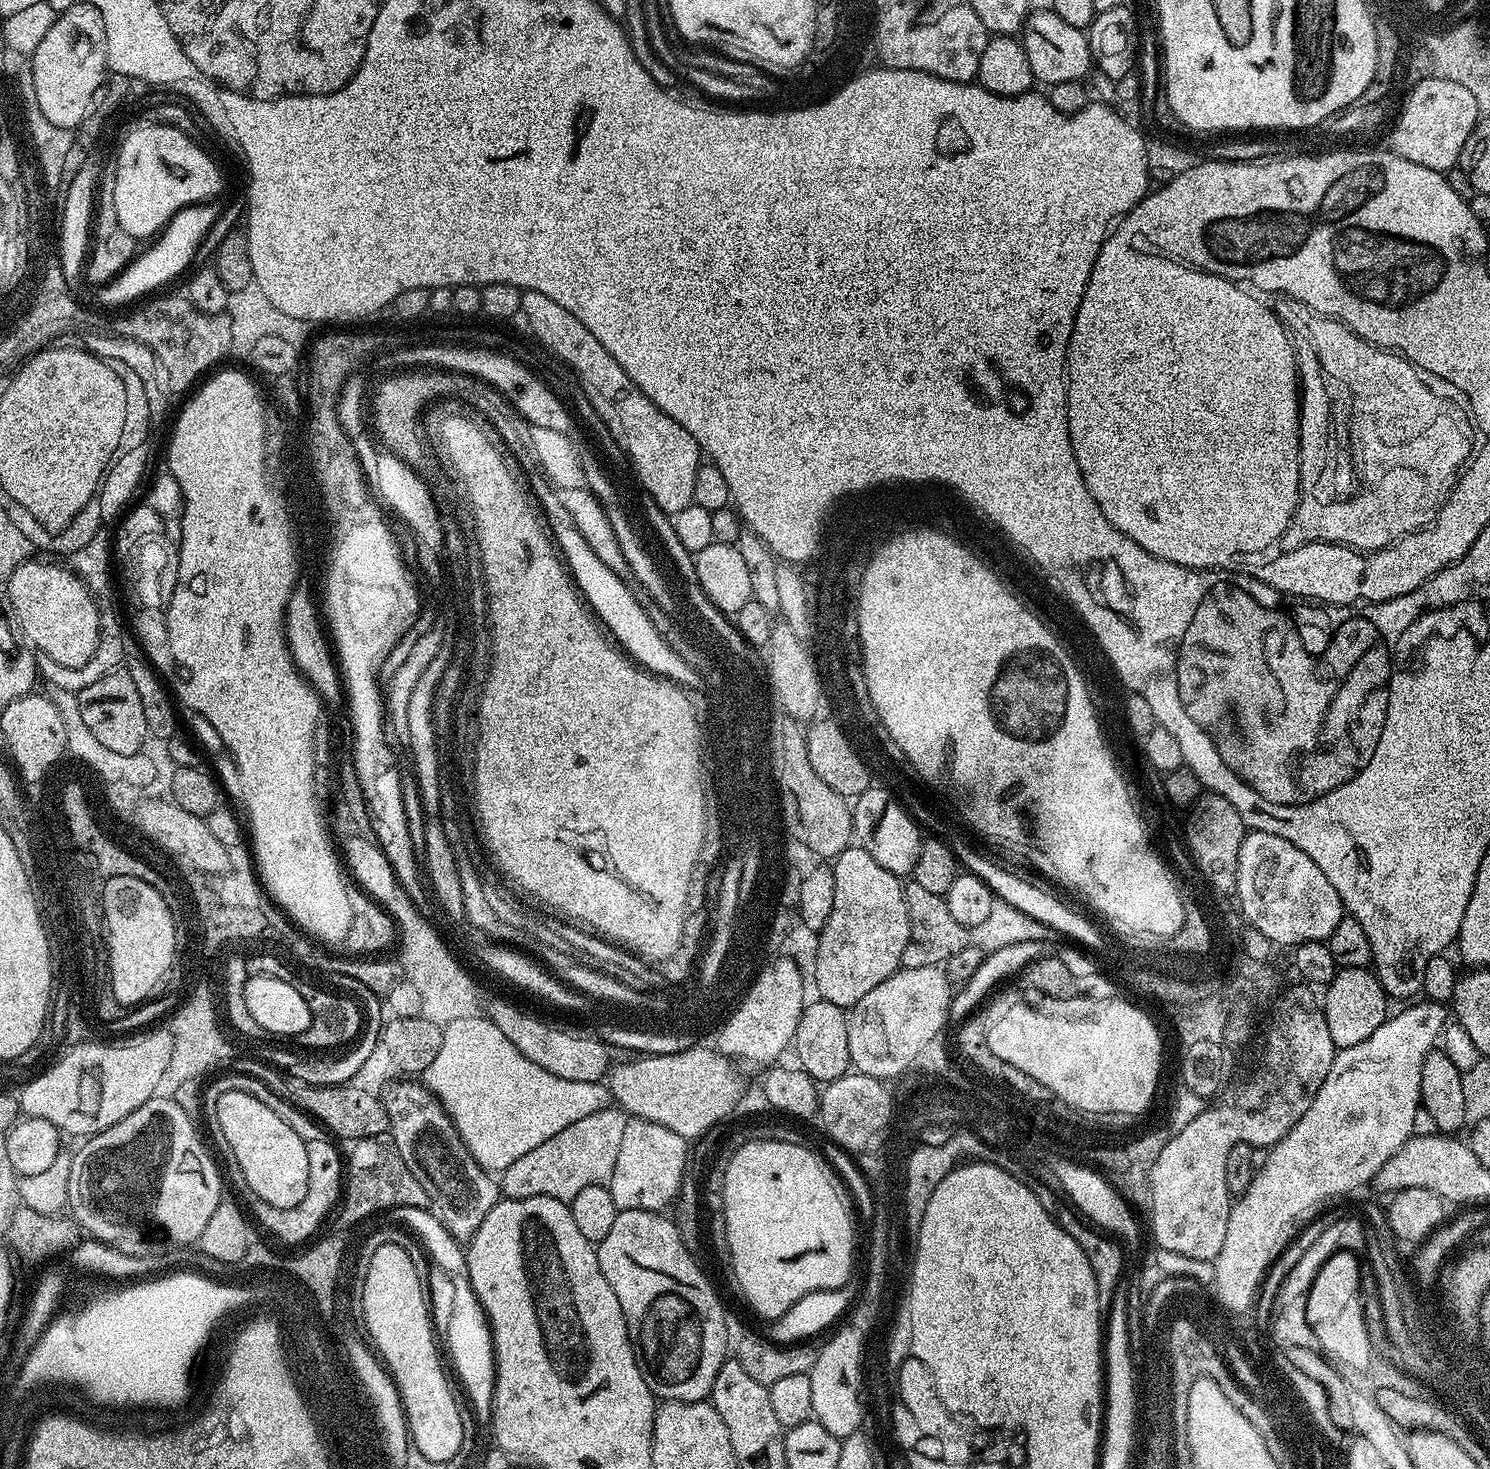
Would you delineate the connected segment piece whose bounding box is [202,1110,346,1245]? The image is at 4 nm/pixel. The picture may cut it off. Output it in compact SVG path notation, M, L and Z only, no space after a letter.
M215 1110L209 1111L203 1117L202 1132L206 1137L206 1147L211 1152L212 1159L215 1160L216 1166L221 1173L226 1174L227 1183L228 1180L232 1183L233 1190L237 1192L235 1195L238 1197L239 1203L247 1209L255 1223L257 1220L261 1224L256 1223L268 1236L270 1234L274 1239L281 1240L284 1244L301 1243L300 1245L303 1245L305 1242L311 1241L321 1231L321 1229L319 1230L320 1223L324 1219L327 1221L333 1215L337 1205L340 1204L342 1199L342 1181L345 1179L345 1157L341 1155L341 1149L335 1143L334 1145L331 1144L333 1141L327 1135L324 1135L325 1137L316 1136L306 1143L306 1154L310 1162L306 1198L302 1198L302 1202L298 1202L298 1206L279 1208L278 1206L270 1206L270 1202L262 1202L258 1199L254 1194L254 1190L250 1190L246 1178L242 1178L242 1170L238 1166L238 1158L234 1158L234 1150L230 1150L230 1142L226 1142L226 1134L222 1134L222 1126L218 1126L218 1114Z

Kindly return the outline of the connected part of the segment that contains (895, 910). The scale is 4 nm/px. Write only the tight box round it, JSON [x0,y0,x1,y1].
[816,846,910,1010]

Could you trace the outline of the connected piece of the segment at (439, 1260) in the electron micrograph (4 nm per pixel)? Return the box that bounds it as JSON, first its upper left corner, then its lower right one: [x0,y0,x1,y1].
[396,1207,496,1423]

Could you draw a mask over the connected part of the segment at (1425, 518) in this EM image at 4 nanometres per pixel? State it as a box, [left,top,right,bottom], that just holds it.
[1280,322,1474,554]

